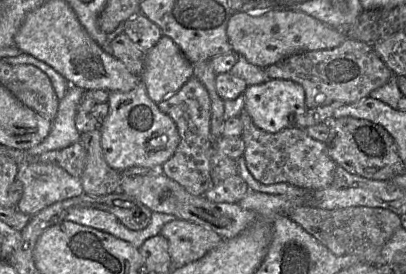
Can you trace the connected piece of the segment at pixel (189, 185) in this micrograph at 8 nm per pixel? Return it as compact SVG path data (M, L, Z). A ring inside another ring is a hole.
M193 76L176 93L166 97L157 106L174 121L180 136L174 154L159 171L179 183L191 195L204 195L212 187L210 159L213 154L213 138L210 133L211 99L207 89Z

